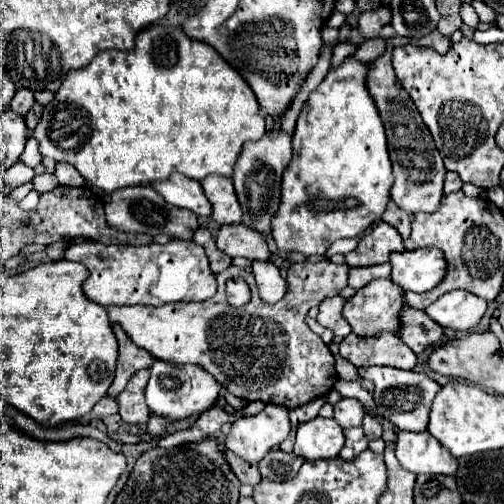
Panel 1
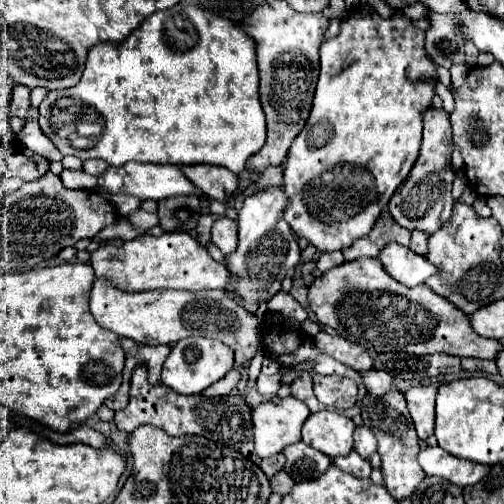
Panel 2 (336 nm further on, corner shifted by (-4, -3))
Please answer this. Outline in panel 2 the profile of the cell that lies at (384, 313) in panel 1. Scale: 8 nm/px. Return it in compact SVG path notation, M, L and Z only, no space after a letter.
M357 259L343 263L335 269L329 269L321 277L317 277L309 285L309 305L315 311L321 325L333 327L341 337L351 343L361 345L369 353L387 353L387 351L405 351L413 355L431 355L431 353L445 353L455 357L479 357L479 359L493 359L497 351L501 351L499 341L479 337L463 311L455 305L447 303L441 295L433 293L427 285L405 287L403 283L395 281L379 263L379 259Z

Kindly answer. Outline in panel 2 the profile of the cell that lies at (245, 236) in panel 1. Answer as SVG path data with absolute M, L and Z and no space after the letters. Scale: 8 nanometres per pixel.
M217 219L213 223L213 231L211 231L211 237L213 237L213 243L225 253L235 253L237 251L237 241L239 241L239 235L237 235L237 223L231 221L231 219Z

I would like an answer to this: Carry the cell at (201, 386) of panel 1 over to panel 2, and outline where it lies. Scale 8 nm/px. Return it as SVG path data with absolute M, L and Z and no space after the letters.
M189 337L171 347L171 353L163 363L161 383L171 387L173 391L179 391L181 395L199 395L209 385L223 379L231 369L233 369L233 351L227 349L227 345L203 337Z

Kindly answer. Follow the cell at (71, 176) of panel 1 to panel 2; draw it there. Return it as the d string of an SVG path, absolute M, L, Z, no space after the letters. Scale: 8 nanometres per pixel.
M87 159L87 161L83 161L83 171L89 173L89 175L95 175L95 177L101 175L107 167L109 165L103 163L103 159Z

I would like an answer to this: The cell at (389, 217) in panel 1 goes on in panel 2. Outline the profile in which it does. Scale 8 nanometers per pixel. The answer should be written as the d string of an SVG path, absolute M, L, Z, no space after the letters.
M411 231L411 243L409 243L409 249L419 253L419 255L425 255L427 253L427 233L421 233L421 231Z

